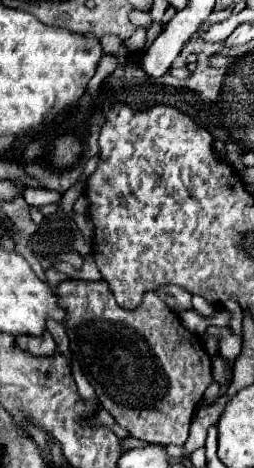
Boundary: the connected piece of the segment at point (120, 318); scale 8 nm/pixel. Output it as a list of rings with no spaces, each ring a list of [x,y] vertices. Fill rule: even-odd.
[[[65,280],[53,288],[57,304],[65,310],[65,332],[71,352],[77,356],[87,382],[93,386],[99,404],[115,418],[115,422],[131,432],[131,436],[161,446],[183,446],[189,436],[191,414],[201,402],[203,392],[211,384],[211,358],[207,356],[197,334],[189,332],[179,316],[155,294],[147,292],[137,310],[117,306],[107,282]]]

